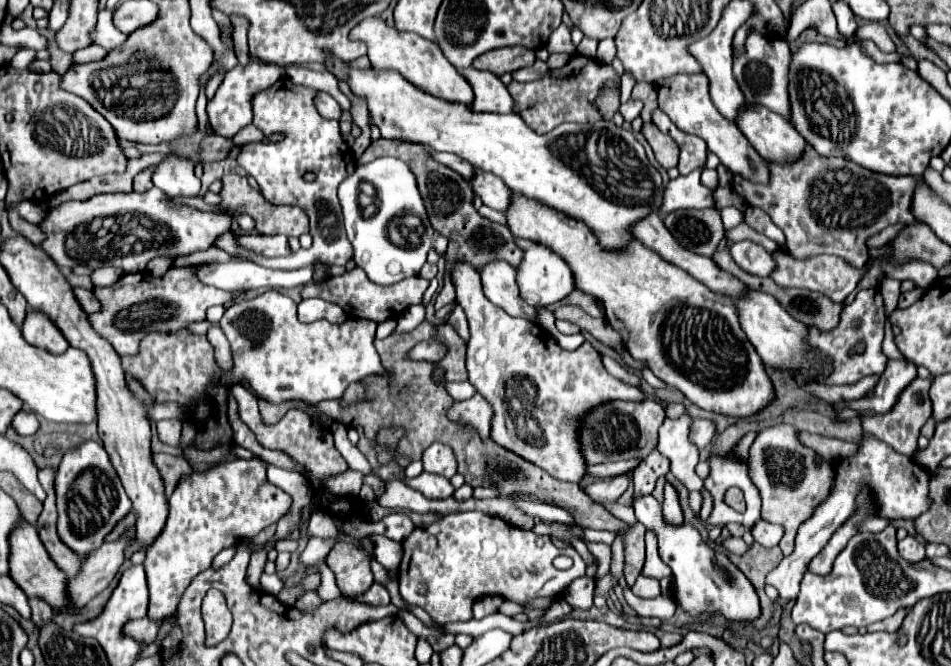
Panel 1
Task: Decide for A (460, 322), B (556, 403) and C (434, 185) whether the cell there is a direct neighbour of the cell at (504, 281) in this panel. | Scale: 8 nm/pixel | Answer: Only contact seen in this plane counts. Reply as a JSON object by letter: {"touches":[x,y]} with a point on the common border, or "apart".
{"A":"apart","B":{"touches":[497,305]},"C":{"touches":[497,258]}}

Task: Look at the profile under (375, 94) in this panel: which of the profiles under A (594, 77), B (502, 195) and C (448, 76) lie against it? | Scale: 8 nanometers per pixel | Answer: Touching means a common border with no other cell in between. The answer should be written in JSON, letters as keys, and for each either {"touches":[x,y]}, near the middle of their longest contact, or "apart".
{"A":{"touches":[553,127]},"B":{"touches":[494,175]},"C":{"touches":[418,86]}}

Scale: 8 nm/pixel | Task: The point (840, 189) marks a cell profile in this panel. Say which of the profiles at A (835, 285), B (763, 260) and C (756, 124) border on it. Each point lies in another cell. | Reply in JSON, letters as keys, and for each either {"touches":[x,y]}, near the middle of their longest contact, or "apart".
{"A":{"touches":[825,254]},"B":"apart","C":{"touches":[787,161]}}

